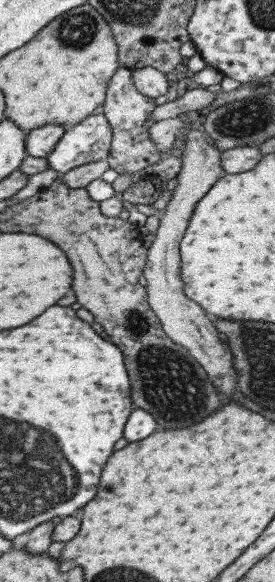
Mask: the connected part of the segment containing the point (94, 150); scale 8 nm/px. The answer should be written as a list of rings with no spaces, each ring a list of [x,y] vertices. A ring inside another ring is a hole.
[[[102,113],[86,116],[66,127],[46,156],[47,167],[61,174],[103,159],[107,156],[111,135],[109,123]]]

